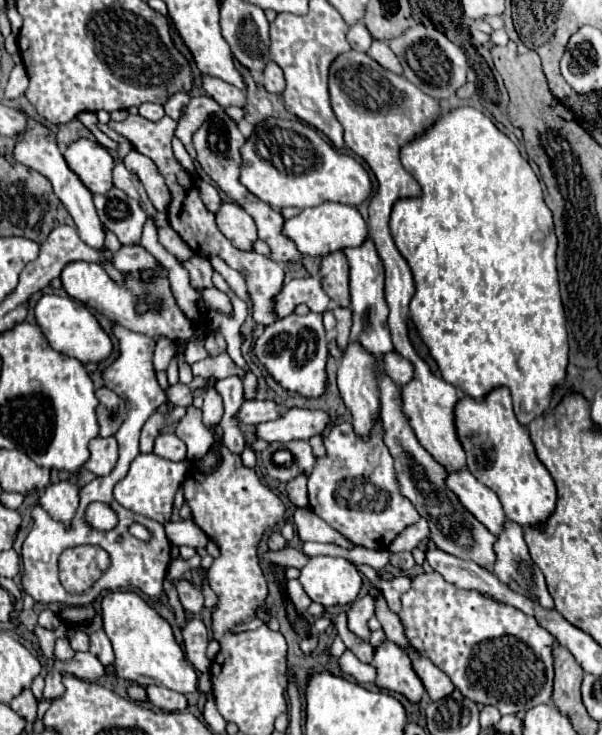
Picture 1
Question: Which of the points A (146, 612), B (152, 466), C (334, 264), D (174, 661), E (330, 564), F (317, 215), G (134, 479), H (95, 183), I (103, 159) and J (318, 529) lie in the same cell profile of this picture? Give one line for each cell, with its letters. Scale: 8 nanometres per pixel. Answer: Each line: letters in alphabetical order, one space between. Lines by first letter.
A D
B G
C
E
F
H I
J

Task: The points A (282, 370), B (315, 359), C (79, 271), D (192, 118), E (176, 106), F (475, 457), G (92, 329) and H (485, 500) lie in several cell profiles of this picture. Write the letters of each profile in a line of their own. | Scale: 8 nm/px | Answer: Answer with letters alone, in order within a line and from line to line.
A B
C
D
E
F
G
H

